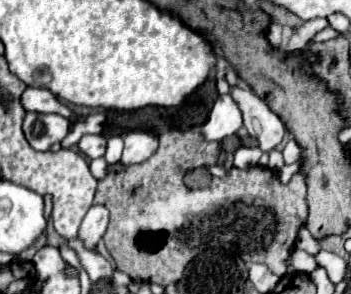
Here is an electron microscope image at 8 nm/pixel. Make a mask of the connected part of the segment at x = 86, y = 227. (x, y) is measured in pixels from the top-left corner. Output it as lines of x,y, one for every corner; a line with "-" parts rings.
91,206
81,222
79,240
83,240
83,244
87,244
87,248
97,248
99,240
105,234
107,222
109,222
107,208
105,206

